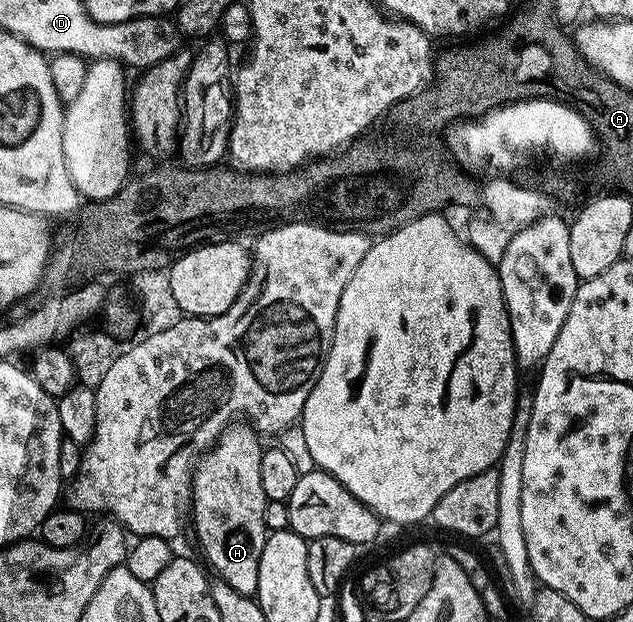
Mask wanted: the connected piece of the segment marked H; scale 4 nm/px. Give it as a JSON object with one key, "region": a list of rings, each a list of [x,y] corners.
{"region":[[[250,424],[228,426],[214,446],[195,463],[195,475],[191,481],[191,510],[193,518],[195,514],[195,534],[199,537],[199,546],[203,549],[204,556],[207,557],[206,565],[213,571],[214,577],[225,580],[229,588],[252,596],[257,595],[257,568],[261,568],[261,552],[269,533],[265,524],[268,500],[265,488],[261,488],[261,456],[265,446],[259,441],[260,435]]]}

